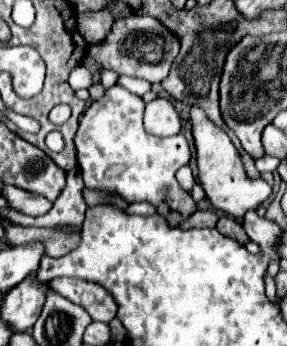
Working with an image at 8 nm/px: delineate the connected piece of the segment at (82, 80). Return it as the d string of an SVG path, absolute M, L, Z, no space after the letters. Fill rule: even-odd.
M83 65L75 67L75 71L71 71L71 75L69 75L69 85L73 89L89 89L91 87L91 75L89 75L89 71Z

